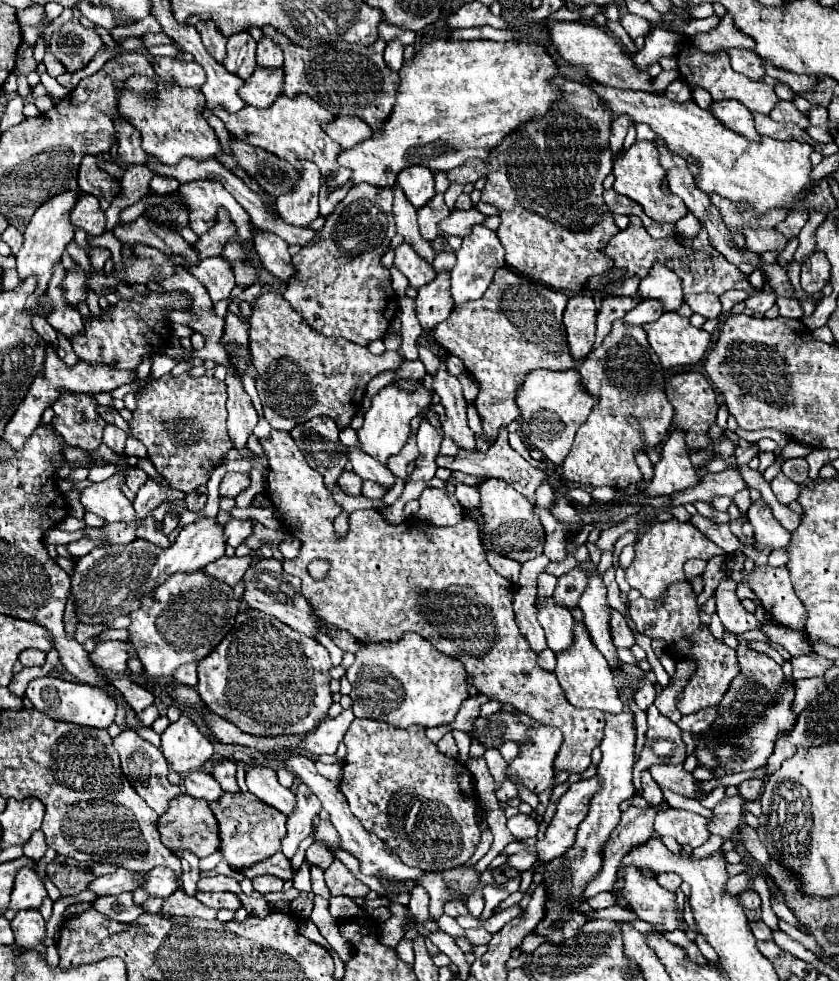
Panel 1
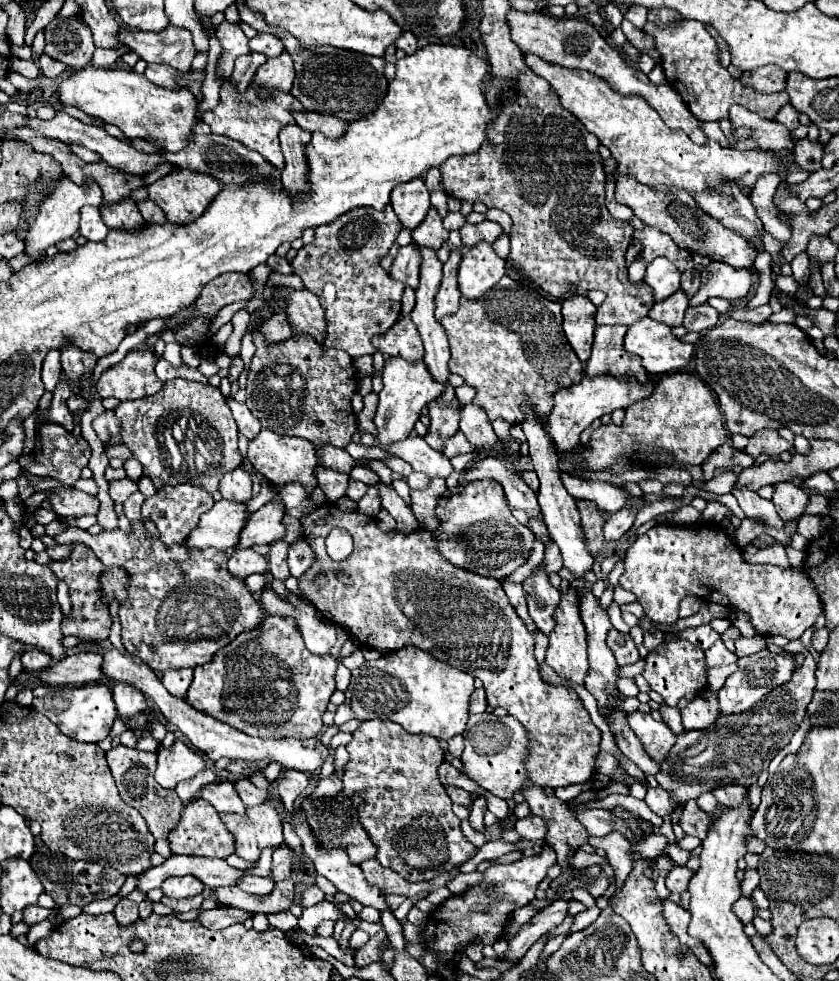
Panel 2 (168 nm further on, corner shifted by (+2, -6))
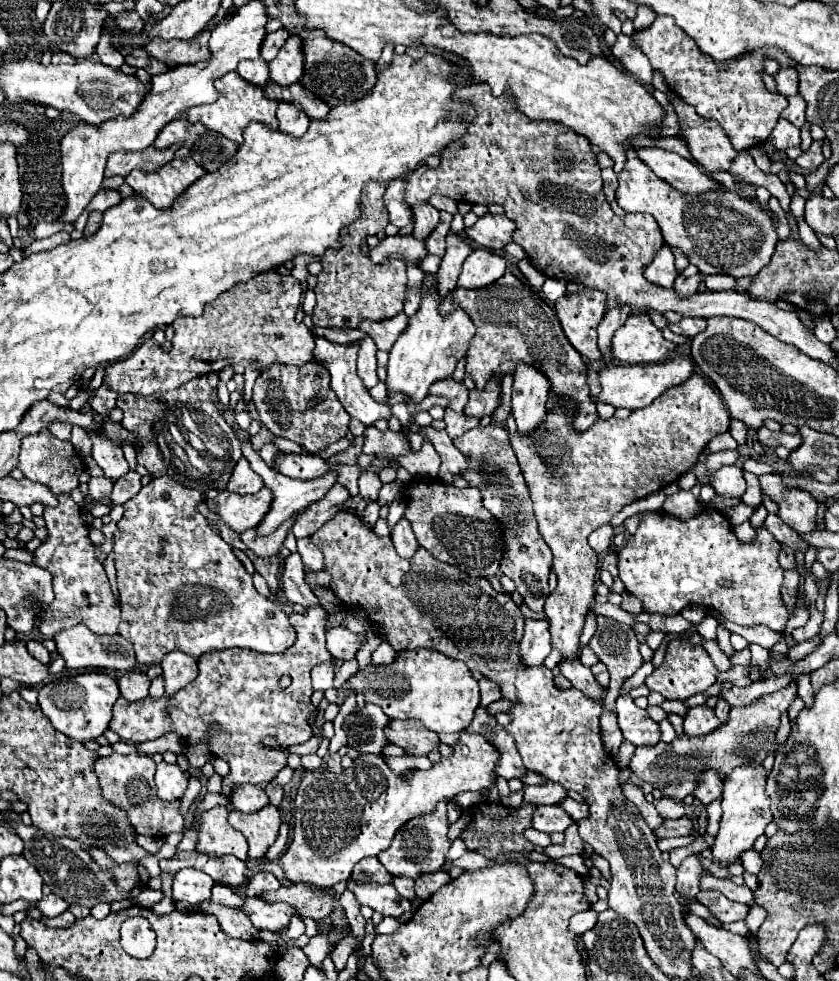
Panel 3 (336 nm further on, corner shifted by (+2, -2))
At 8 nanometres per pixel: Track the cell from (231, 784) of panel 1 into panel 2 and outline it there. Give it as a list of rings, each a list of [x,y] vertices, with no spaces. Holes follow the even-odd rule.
[[[236,779],[234,781],[234,789],[236,789],[236,793],[238,793],[238,797],[242,799],[242,803],[244,805],[260,805],[260,803],[264,803],[264,799],[266,799],[266,795],[268,795],[268,791],[266,789],[256,789],[248,779]]]

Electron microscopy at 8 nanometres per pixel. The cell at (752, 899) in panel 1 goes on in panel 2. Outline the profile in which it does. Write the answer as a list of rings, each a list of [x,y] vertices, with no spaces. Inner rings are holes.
[[[740,897],[736,903],[734,903],[734,913],[736,917],[742,921],[742,923],[750,923],[754,919],[754,903],[750,897]]]

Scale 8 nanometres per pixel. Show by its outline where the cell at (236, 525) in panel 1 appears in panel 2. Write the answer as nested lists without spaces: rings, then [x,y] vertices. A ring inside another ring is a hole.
[[[266,503],[262,509],[252,513],[238,535],[238,545],[234,549],[248,549],[252,545],[268,545],[284,537],[282,527],[284,509],[278,503]]]

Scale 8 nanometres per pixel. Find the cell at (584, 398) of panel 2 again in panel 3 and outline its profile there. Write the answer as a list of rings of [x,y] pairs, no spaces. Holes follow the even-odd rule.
[[[676,355],[666,363],[652,363],[652,365],[610,365],[600,371],[602,393],[596,401],[612,403],[614,407],[626,407],[634,411],[638,407],[650,405],[666,389],[684,383],[692,373],[694,373],[694,361],[690,355]]]

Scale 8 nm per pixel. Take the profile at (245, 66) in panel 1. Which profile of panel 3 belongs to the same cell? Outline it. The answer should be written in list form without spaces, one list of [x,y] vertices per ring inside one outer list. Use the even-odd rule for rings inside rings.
[[[260,57],[254,59],[254,61],[240,63],[238,73],[244,81],[248,81],[252,85],[258,85],[258,87],[262,87],[268,81],[268,65]]]

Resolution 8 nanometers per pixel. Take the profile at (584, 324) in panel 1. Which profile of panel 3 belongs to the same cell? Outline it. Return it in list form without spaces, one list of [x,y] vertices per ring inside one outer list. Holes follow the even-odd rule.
[[[580,289],[576,293],[564,293],[554,307],[562,331],[570,345],[590,361],[602,359],[598,349],[596,327],[606,313],[606,293],[598,289]]]

